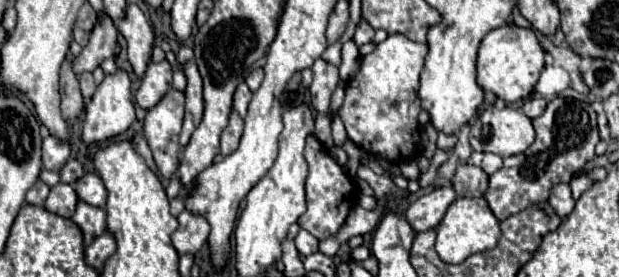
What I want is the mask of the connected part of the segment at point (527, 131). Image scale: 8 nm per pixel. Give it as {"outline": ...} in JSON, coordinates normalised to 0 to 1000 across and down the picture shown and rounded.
{"outline":[[[785,386],[763,444],[759,523],[766,545],[792,545],[824,567],[850,545],[863,516],[859,437],[827,386]]]}

